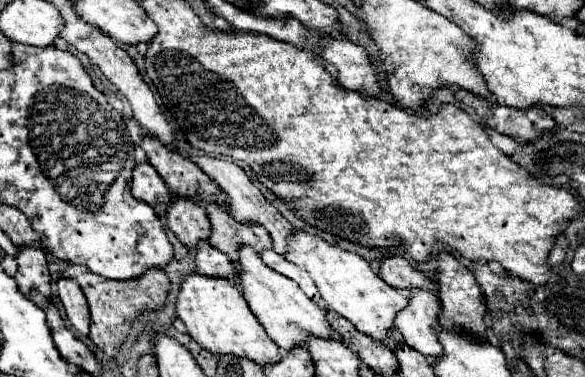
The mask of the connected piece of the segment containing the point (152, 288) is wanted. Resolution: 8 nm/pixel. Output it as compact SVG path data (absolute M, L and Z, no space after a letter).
M68 263L62 271L60 277L72 279L80 285L80 289L84 291L88 305L90 305L90 333L88 337L110 357L114 357L118 353L120 343L124 341L124 337L128 335L130 327L128 321L134 319L136 315L140 315L142 311L150 311L156 309L164 303L166 293L168 293L168 277L162 269L148 269L144 275L136 277L136 279L126 279L126 281L116 281L116 279L104 279L98 277L94 273L90 273L84 265L72 265Z

